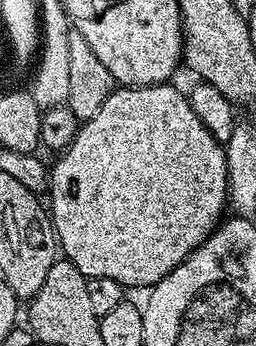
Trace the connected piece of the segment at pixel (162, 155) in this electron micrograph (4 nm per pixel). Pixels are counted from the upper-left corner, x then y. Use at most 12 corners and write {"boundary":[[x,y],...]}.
{"boundary":[[113,88],[50,169],[61,254],[143,290],[215,231],[224,145]]}

